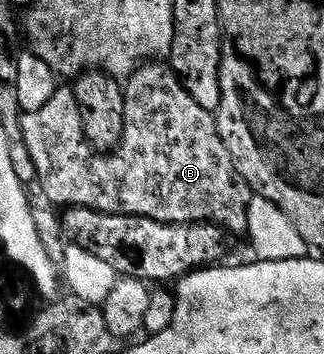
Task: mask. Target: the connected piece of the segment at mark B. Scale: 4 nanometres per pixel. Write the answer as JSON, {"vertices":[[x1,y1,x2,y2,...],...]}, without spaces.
{"vertices":[[161,61,142,62,141,66,132,75,128,76,123,88,125,92,125,131,122,133,121,143,118,144,116,150,112,153,91,153,90,146,85,141,79,141,82,138,82,132,78,124,77,105,73,96,72,86,58,86,56,93,51,97,51,101,47,101,47,105,43,105,43,109,27,111,22,114,23,138,27,145,27,152,30,153,31,161,34,163,32,174,39,185,43,187,51,202,61,209,67,207,90,207,103,213,138,215,139,217,154,219,160,223,179,224,219,221,220,226,228,229,230,232,240,231,240,233,245,233,248,229,248,206,251,205,255,192,246,183,244,177,237,172,237,168,234,167,231,153,227,153,227,145,223,145,223,141,219,137,219,129,217,128,214,112,203,109,203,105,197,104,195,97,191,97,191,93,187,93,187,89,182,85,179,76,174,73,172,66,165,64,164,67]]}

